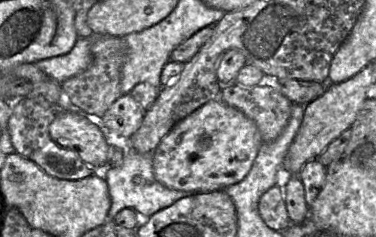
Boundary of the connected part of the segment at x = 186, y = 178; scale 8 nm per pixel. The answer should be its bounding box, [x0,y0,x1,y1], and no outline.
[153,100,263,193]

